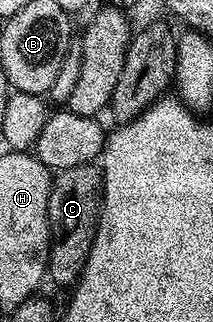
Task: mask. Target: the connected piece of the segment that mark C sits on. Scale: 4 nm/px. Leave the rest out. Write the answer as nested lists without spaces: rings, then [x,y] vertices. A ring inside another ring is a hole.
[[[93,162],[82,166],[61,168],[52,177],[52,193],[48,203],[48,229],[52,232],[52,242],[48,249],[48,270],[46,273],[49,281],[56,284],[75,285],[84,273],[88,264],[90,250],[94,246],[96,223],[100,220],[100,205],[104,191],[104,174],[99,163]]]

